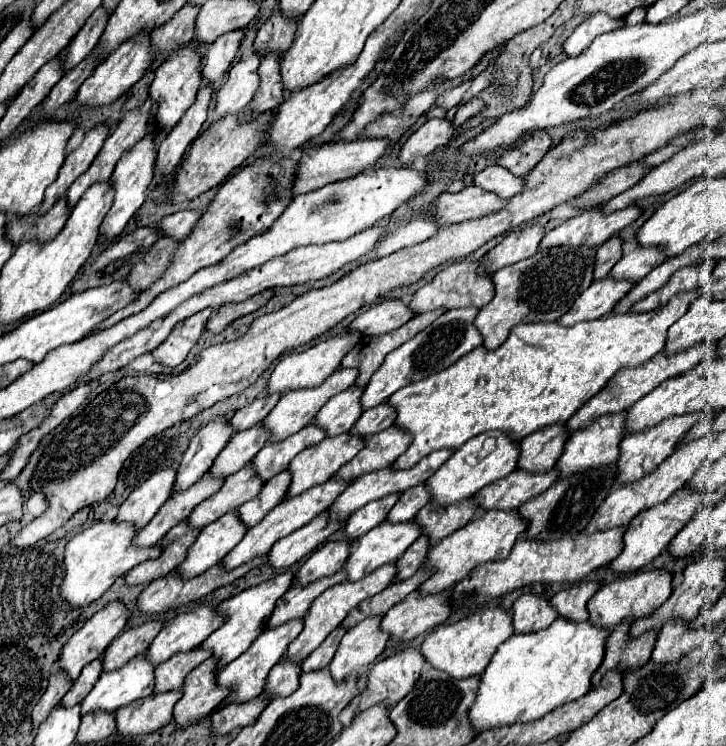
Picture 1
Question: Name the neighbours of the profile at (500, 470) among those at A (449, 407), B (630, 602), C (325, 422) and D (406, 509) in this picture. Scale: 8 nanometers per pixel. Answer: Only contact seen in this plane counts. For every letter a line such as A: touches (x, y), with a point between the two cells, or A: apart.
A: touches (487, 431)
B: apart
C: apart
D: touches (429, 491)

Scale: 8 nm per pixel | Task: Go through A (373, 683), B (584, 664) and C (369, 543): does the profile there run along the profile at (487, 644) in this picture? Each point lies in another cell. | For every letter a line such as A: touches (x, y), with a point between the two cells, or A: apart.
A: touches (423, 656)
B: touches (494, 653)
C: apart

